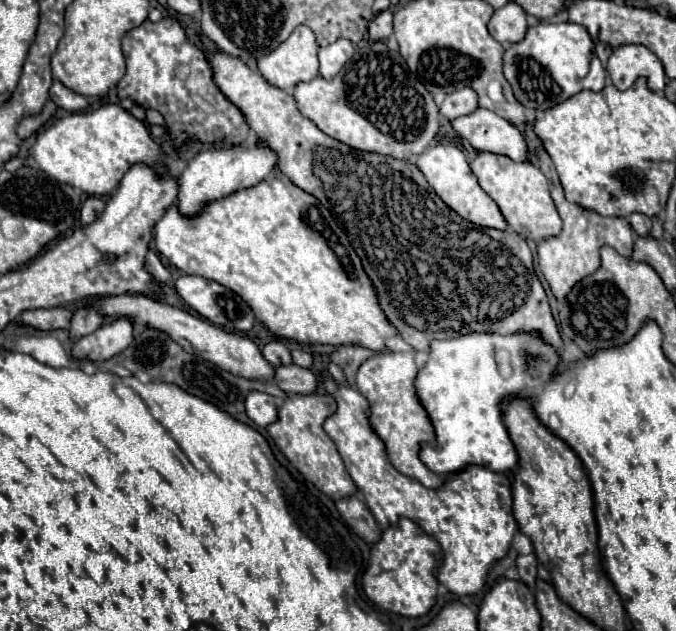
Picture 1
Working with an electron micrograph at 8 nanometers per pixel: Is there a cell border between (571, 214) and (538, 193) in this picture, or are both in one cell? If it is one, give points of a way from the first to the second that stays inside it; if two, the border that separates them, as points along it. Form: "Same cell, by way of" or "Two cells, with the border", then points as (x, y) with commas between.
Two cells, with the border (535, 161), (540, 171), (548, 180), (552, 199), (563, 221), (562, 232), (558, 237), (550, 237), (538, 244)

